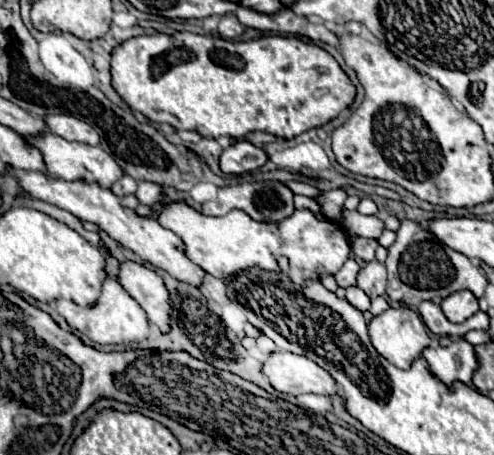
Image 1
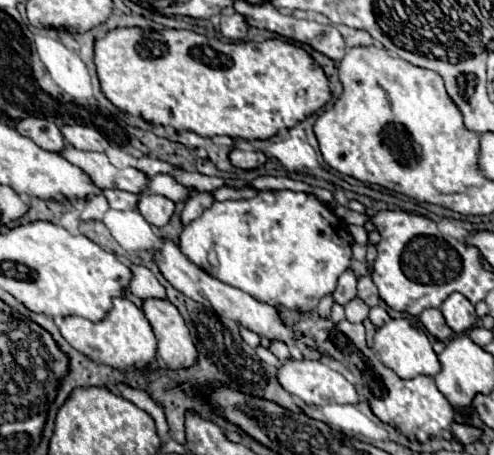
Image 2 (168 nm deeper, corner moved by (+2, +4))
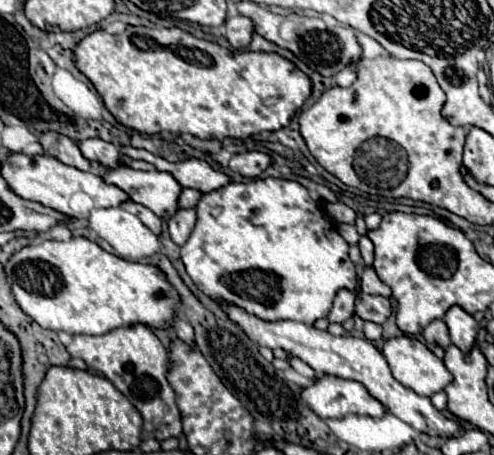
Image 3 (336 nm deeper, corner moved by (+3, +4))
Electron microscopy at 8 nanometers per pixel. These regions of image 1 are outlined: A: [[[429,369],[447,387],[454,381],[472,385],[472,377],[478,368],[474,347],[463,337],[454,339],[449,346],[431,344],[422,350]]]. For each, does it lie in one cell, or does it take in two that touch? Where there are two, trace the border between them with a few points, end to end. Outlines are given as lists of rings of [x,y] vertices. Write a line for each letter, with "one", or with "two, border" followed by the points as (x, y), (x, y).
A: one

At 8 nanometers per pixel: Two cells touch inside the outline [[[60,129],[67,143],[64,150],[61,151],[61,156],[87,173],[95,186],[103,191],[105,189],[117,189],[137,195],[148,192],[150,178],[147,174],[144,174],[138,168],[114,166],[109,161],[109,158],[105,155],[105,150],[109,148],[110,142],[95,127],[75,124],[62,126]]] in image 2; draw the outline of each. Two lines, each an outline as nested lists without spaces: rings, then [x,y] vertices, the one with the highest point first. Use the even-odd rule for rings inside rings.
[[[75,124],[60,129],[66,143],[77,150],[105,153],[110,146],[110,142],[95,127]]]
[[[67,144],[61,156],[81,168],[89,175],[90,181],[103,191],[117,189],[137,195],[148,192],[150,178],[147,174],[138,168],[114,166],[103,152],[77,150]]]

